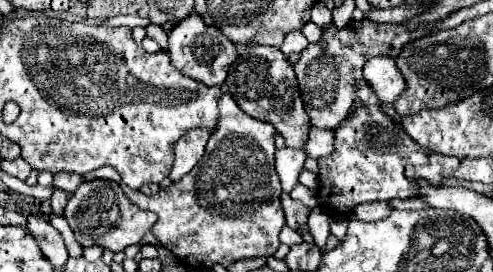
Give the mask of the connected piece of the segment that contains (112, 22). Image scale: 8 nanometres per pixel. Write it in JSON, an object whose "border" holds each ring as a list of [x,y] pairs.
{"border":[[[117,16],[117,18],[109,18],[109,20],[103,20],[101,26],[147,26],[149,20],[147,18],[139,18],[139,16]]]}

